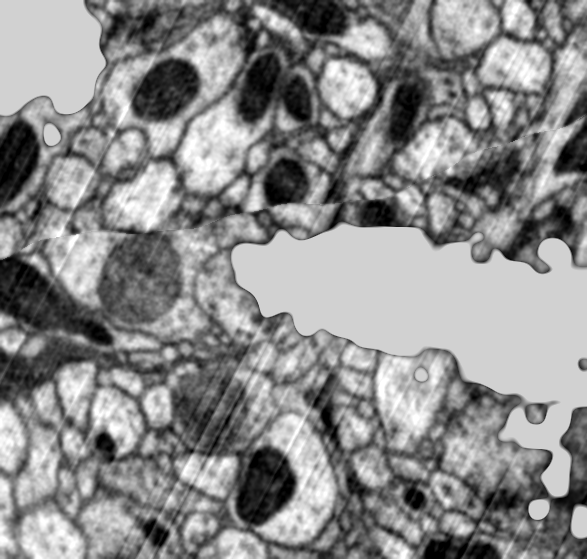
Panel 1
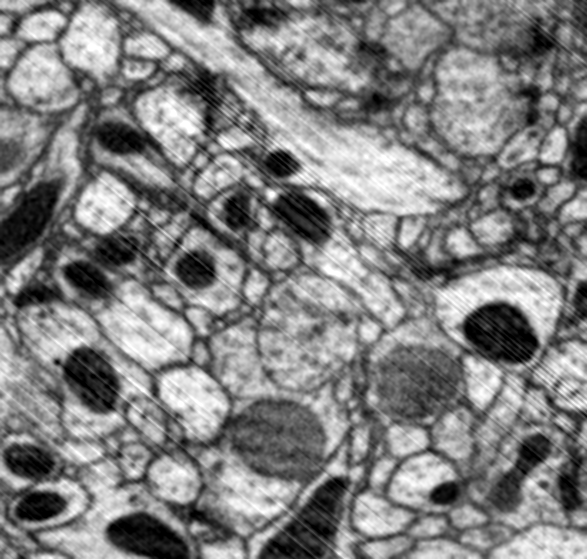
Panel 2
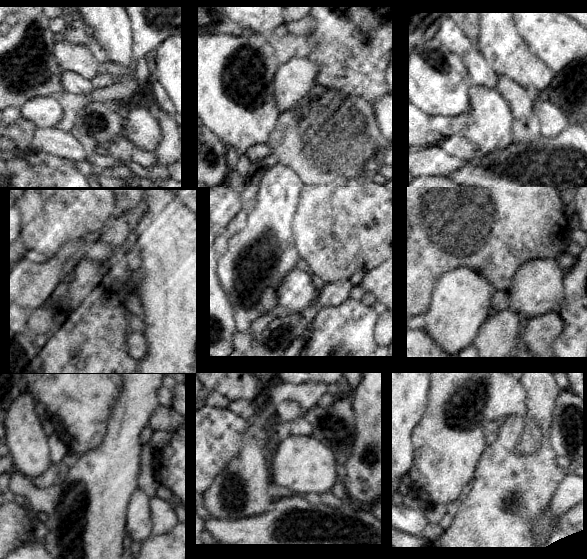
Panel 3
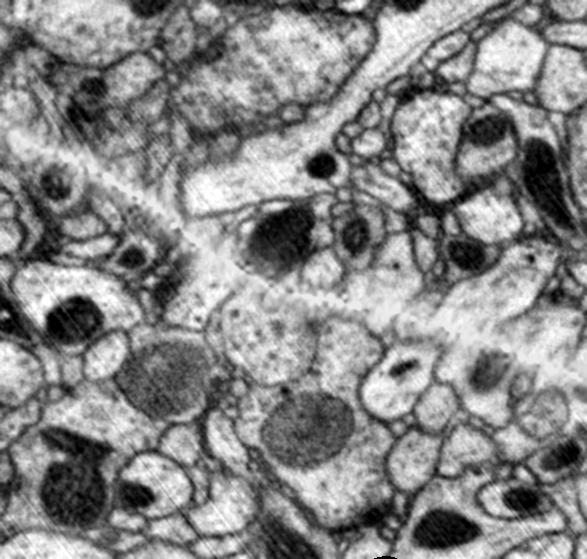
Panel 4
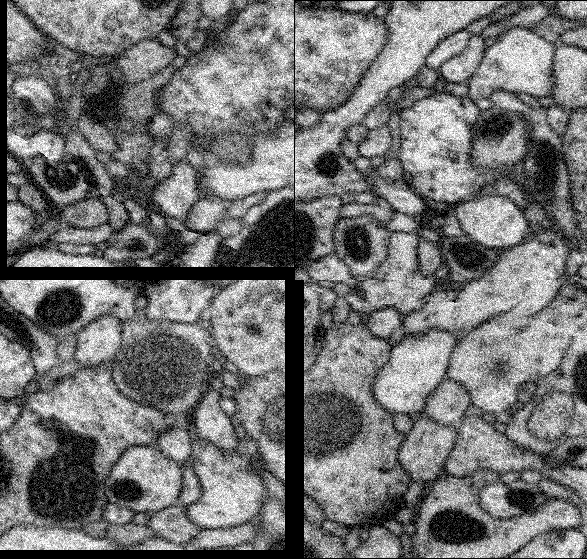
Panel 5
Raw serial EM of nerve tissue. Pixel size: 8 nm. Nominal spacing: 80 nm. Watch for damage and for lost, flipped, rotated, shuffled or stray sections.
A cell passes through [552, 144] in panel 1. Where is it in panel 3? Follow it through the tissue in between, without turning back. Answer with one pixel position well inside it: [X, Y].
[187, 335]

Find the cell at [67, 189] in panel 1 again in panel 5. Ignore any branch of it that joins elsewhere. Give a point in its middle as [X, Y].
[424, 451]

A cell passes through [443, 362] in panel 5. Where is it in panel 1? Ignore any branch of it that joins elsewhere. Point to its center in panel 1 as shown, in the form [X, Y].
[143, 204]

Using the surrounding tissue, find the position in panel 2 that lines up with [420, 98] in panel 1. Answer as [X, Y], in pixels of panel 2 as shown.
[120, 128]

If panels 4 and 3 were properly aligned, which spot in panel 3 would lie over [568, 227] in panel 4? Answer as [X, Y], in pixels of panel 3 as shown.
[353, 529]

